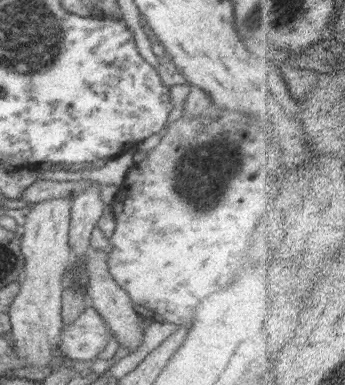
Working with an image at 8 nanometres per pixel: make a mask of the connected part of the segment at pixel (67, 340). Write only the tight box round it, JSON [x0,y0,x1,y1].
[59,307,112,365]

